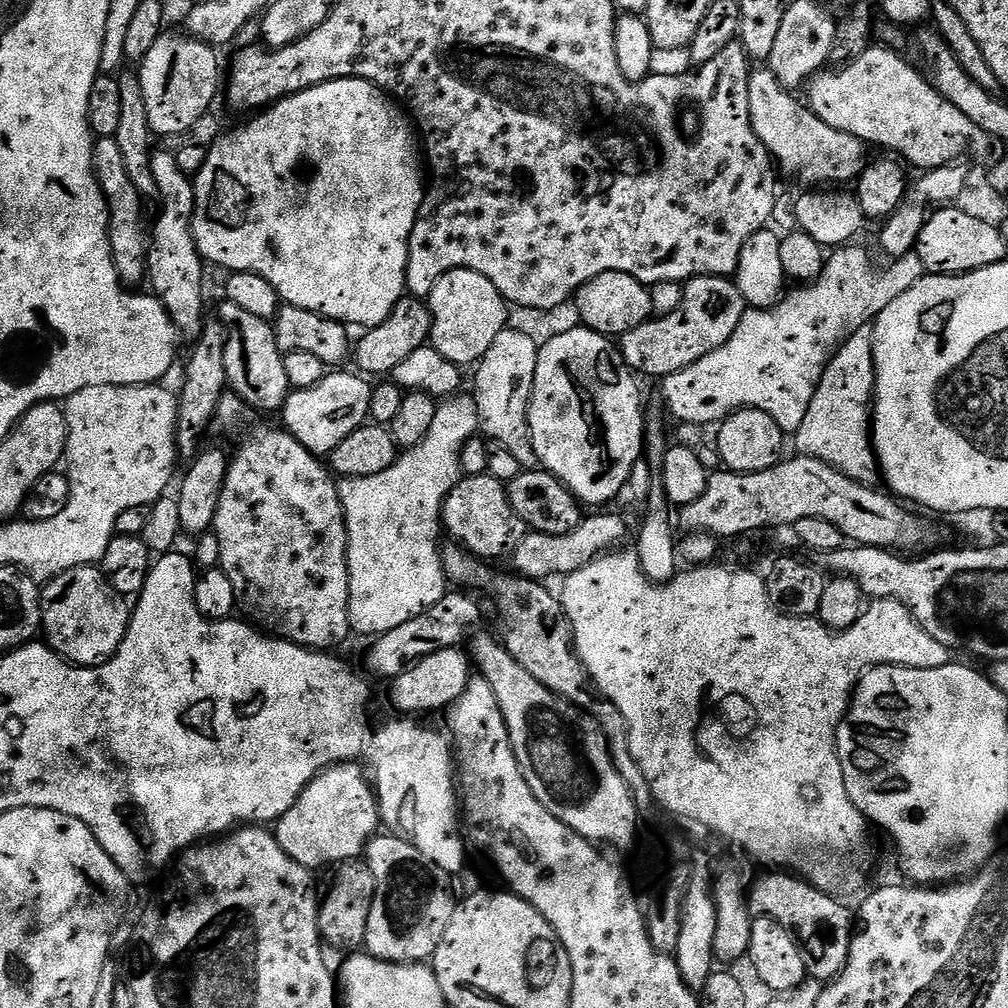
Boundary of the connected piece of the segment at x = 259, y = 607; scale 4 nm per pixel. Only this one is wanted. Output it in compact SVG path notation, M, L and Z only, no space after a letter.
M283 427L256 428L244 440L228 462L226 482L222 486L222 498L218 502L218 514L214 525L214 533L221 547L219 567L224 569L226 578L234 585L234 594L239 611L253 625L259 626L265 633L275 634L281 640L291 640L293 644L301 644L304 648L317 650L335 649L335 644L343 642L350 636L352 627L348 617L348 527L344 521L344 507L340 501L340 489L333 473L326 467L321 457L315 456L306 446L302 446Z

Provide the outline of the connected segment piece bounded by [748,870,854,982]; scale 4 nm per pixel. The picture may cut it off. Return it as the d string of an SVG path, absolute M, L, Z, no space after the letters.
M772 870L769 873L769 876L764 876L757 882L756 893L748 896L748 911L756 918L768 916L772 920L777 920L785 930L796 937L800 950L804 954L804 965L809 977L823 982L835 980L846 966L850 954L854 935L853 909L851 912L837 897L828 896L825 892L817 892L808 881L799 879L787 871Z

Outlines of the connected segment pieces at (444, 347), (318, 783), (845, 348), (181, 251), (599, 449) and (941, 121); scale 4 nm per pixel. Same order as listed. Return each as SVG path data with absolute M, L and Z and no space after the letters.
M459 268L438 278L426 303L432 312L430 344L442 358L457 366L472 366L479 362L486 350L494 346L494 338L498 338L509 323L510 305L504 295L496 289L494 282L490 282L490 278L469 268Z
M341 762L325 769L304 788L294 806L276 822L276 841L286 854L309 870L359 859L365 853L367 843L379 831L382 821L375 789L365 769L355 764Z
M865 326L837 348L832 361L826 366L814 390L814 398L810 398L810 410L806 410L802 426L798 426L794 433L795 451L799 455L833 464L839 472L846 474L846 478L854 478L859 484L875 485L878 480L878 465L871 434L871 407L875 390L872 328Z
M156 150L152 154L154 182L158 182L160 217L150 228L147 279L152 280L151 291L162 302L170 318L176 323L179 335L195 341L204 326L204 268L205 261L192 237L192 215L196 209L196 185L178 166L175 151Z
M575 326L576 328L568 328L565 332L560 332L557 336L552 336L544 345L539 345L536 352L536 369L534 370L534 382L532 383L532 397L528 403L528 425L530 426L530 434L534 442L534 450L536 451L536 459L539 467L545 472L554 473L567 488L576 495L581 505L588 504L604 504L600 506L608 506L612 499L628 488L628 480L631 477L632 467L645 455L645 425L646 415L644 416L644 408L640 405L640 388L636 385L637 377L631 368L624 362L620 349L609 337L598 334L594 330L583 326Z
M869 46L862 55L856 60L847 61L843 65L844 68L840 73L828 72L829 70L821 71L819 74L812 77L806 85L806 93L808 92L808 100L806 99L807 107L811 108L812 113L821 120L826 122L826 126L830 126L834 130L839 132L845 132L850 134L854 138L864 141L865 145L872 146L872 144L877 144L880 148L889 148L892 153L895 154L901 161L909 160L910 163L916 167L916 170L927 170L930 168L941 168L946 164L954 164L965 159L964 155L969 152L972 156L980 156L984 151L987 150L988 144L990 145L990 137L982 131L981 128L976 126L970 118L966 118L966 114L962 114L962 110L958 110L958 106L950 106L950 102L946 102L946 98L942 98L940 93L936 91L935 87L923 75L920 76L907 64L906 61L900 57L901 53L899 51L893 50L887 46Z

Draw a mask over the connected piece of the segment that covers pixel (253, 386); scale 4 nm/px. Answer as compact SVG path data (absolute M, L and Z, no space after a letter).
M224 302L218 309L226 330L226 378L228 388L244 401L249 409L279 413L288 401L289 387L284 365L284 353L278 350L271 323L254 318L242 306Z

